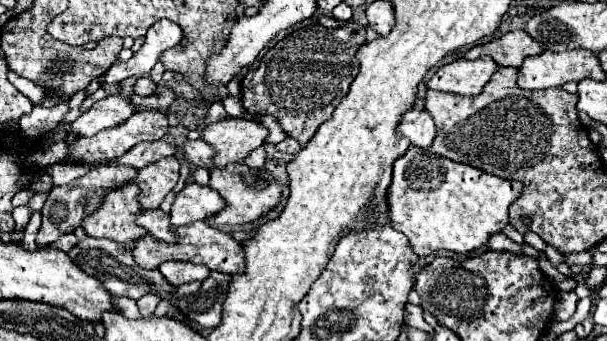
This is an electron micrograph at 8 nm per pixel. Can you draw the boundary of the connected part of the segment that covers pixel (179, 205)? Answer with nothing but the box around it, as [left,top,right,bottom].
[170,183,224,225]

